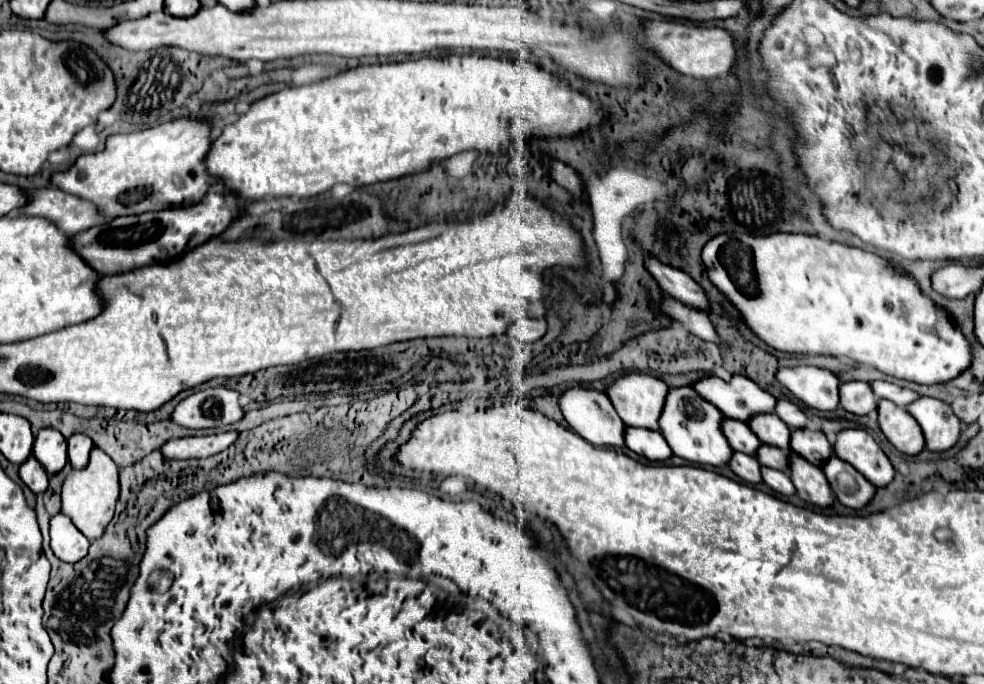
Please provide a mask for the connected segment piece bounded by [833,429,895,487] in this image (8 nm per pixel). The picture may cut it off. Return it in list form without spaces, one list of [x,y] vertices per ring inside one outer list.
[[[841,429],[833,453],[853,465],[875,487],[885,487],[895,475],[891,461],[865,429]]]

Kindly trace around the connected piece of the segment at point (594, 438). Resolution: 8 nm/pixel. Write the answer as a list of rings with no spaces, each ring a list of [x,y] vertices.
[[[569,387],[559,395],[559,409],[569,423],[571,429],[575,429],[577,435],[581,435],[591,445],[623,445],[623,421],[619,421],[619,415],[615,413],[609,397],[603,391],[597,389],[585,389],[585,387]]]

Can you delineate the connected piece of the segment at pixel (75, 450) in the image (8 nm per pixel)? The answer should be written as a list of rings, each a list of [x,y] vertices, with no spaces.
[[[75,433],[67,439],[69,443],[69,449],[67,449],[67,455],[69,455],[69,461],[73,465],[73,469],[83,469],[89,461],[89,453],[91,453],[91,447],[93,447],[93,441],[87,437],[87,435],[81,435],[81,433]]]

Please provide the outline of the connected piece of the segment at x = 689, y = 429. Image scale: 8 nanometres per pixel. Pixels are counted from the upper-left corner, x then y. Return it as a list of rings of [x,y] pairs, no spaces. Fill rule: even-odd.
[[[673,387],[667,393],[667,401],[663,405],[661,417],[659,417],[659,431],[663,433],[667,445],[671,447],[673,455],[691,461],[691,463],[703,463],[703,465],[725,465],[727,457],[731,457],[733,449],[729,447],[725,435],[721,433],[721,419],[719,411],[701,399],[691,387]],[[679,401],[687,403],[687,413],[679,413]]]

